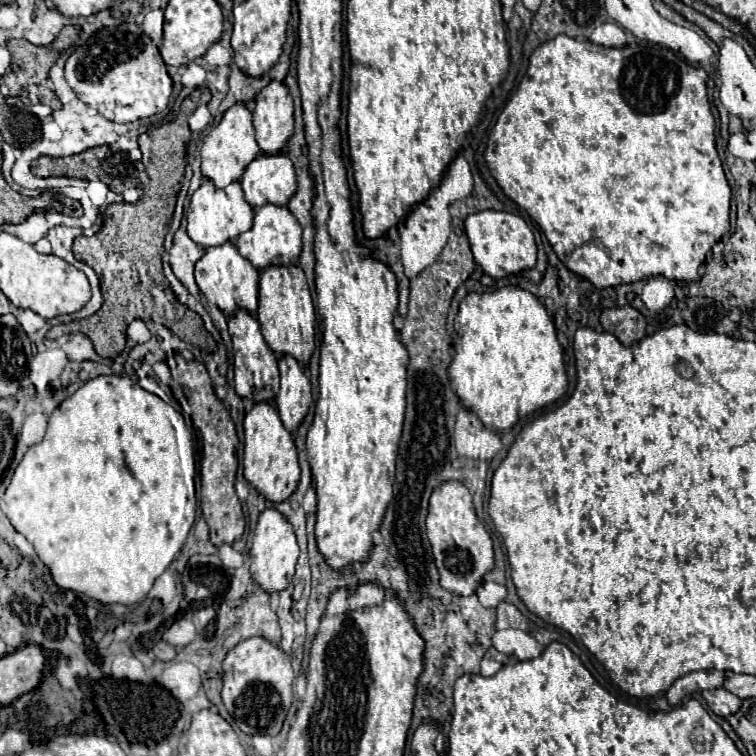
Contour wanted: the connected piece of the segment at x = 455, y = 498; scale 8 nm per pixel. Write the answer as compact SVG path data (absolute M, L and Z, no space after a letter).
M446 481L432 493L426 527L434 563L440 573L440 585L462 597L474 595L484 575L494 567L494 549L488 531L474 513L472 495L460 481Z

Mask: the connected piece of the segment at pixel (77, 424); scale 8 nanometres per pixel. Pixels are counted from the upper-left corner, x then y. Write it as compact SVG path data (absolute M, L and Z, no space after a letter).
M100 375L96 379L90 379L84 383L72 397L64 399L62 405L50 415L48 419L48 431L46 437L32 445L20 465L16 467L16 473L12 477L12 483L8 485L4 493L2 511L14 525L18 533L22 533L36 549L42 563L50 569L54 581L62 589L70 589L76 593L84 593L100 603L120 603L120 605L132 605L146 597L150 587L154 585L156 577L160 577L166 567L172 563L176 553L182 549L182 543L186 541L190 527L194 525L197 511L197 497L195 490L196 463L194 460L194 437L192 431L188 431L184 417L176 409L165 403L154 393L144 391L138 383L134 383L130 377L120 375Z

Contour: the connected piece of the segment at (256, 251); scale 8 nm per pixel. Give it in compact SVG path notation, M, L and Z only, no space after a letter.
M266 203L254 211L254 225L248 231L240 233L236 245L240 255L246 257L258 271L268 265L290 265L298 261L298 255L302 251L302 229L288 207Z

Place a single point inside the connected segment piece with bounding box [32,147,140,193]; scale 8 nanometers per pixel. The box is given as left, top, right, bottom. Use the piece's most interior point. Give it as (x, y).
(116, 170)

